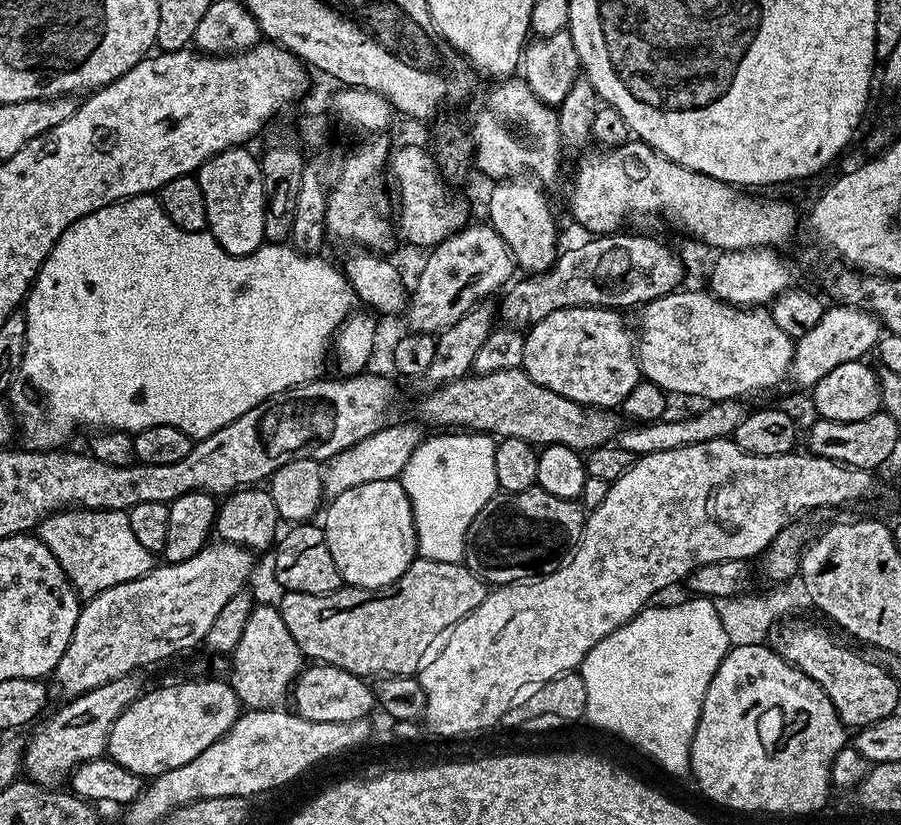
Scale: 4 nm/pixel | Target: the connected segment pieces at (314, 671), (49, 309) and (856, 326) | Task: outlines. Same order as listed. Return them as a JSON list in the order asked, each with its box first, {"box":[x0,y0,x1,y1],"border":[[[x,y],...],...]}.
[{"box":[290,662,377,722],"border":[[[312,662],[296,679],[290,693],[290,704],[296,715],[310,722],[356,722],[368,720],[377,707],[373,685],[363,676],[350,674],[333,664]]]},{"box":[6,195,358,450],"border":[[[155,195],[132,196],[128,200],[119,200],[116,204],[106,206],[102,210],[94,210],[90,214],[86,214],[78,222],[71,224],[67,230],[58,238],[58,242],[50,250],[50,254],[45,258],[44,265],[40,267],[40,273],[33,280],[31,288],[28,289],[27,297],[22,305],[22,311],[26,318],[26,346],[22,354],[22,366],[18,366],[18,374],[14,378],[14,382],[8,387],[6,399],[11,407],[15,423],[18,425],[18,432],[24,435],[24,440],[29,449],[32,450],[56,450],[64,444],[72,436],[72,431],[79,424],[93,424],[96,430],[111,430],[113,432],[127,432],[135,434],[146,430],[150,426],[162,426],[169,424],[170,426],[178,426],[178,430],[182,430],[193,441],[204,440],[210,434],[214,434],[218,430],[222,430],[226,426],[230,426],[230,422],[234,422],[234,418],[242,418],[242,414],[246,414],[246,410],[254,410],[263,400],[268,400],[271,396],[276,396],[280,392],[287,392],[289,388],[295,388],[298,384],[307,384],[309,380],[317,379],[321,375],[320,372],[324,368],[324,355],[329,355],[330,349],[334,344],[334,337],[340,325],[353,315],[354,309],[357,307],[358,299],[355,290],[351,288],[350,282],[347,280],[343,271],[339,267],[336,268],[328,260],[323,260],[323,255],[308,255],[299,252],[293,248],[291,243],[274,244],[265,242],[260,245],[258,250],[254,250],[248,256],[231,256],[226,250],[222,250],[222,246],[216,239],[212,237],[212,233],[205,230],[202,232],[187,232],[178,226],[174,226],[174,222],[170,222],[170,218],[166,214],[166,210],[162,210],[159,199]]]},{"box":[790,306,882,390],"border":[[[847,306],[825,307],[818,326],[813,326],[807,334],[802,334],[800,340],[795,341],[790,380],[798,387],[810,390],[816,385],[818,378],[826,378],[826,374],[830,374],[834,366],[842,366],[842,362],[851,360],[864,360],[867,352],[871,353],[875,349],[881,335],[882,325],[871,312]]]}]

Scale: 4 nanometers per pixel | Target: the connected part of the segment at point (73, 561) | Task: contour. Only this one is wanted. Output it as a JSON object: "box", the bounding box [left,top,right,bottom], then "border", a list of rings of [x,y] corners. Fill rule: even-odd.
{"box":[38,510,154,598],"border":[[[65,510],[53,512],[40,521],[38,535],[41,542],[60,560],[62,570],[81,597],[91,598],[110,590],[122,582],[142,578],[154,566],[154,554],[138,543],[134,530],[130,530],[127,511],[105,512],[103,510]]]}

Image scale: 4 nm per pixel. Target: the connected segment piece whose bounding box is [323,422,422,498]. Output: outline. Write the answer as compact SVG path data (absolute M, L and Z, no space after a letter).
M389 423L388 427L362 438L362 442L342 450L333 460L327 461L323 469L325 497L342 494L342 490L354 490L354 486L362 486L366 482L397 479L422 439L421 425L416 424Z

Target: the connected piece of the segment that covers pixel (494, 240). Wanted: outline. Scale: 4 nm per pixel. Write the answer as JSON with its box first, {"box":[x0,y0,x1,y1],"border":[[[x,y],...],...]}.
{"box":[406,223,514,334],"border":[[[487,223],[474,224],[447,236],[425,255],[428,257],[420,268],[416,289],[411,289],[406,309],[407,327],[411,331],[429,334],[443,332],[477,304],[487,301],[491,292],[499,293],[513,279],[514,261],[506,242]]]}

